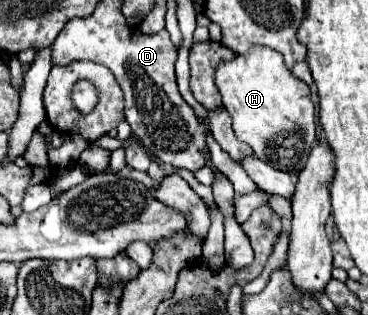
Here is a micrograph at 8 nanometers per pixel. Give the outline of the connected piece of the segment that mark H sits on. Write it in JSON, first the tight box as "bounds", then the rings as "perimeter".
{"bounds":[214,46,316,174],"perimeter":[[[254,46],[250,54],[238,54],[234,60],[220,62],[214,76],[238,140],[246,142],[262,162],[298,174],[316,140],[310,86],[286,68],[282,54],[264,46]]]}

